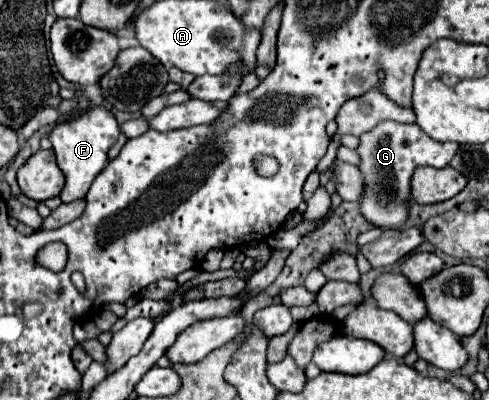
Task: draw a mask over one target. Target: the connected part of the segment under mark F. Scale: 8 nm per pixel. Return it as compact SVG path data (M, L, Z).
M94 106L88 108L84 114L68 120L68 122L58 122L52 132L50 132L50 142L52 142L52 150L56 154L58 166L66 176L66 186L60 194L62 202L74 202L86 196L92 180L100 174L100 170L106 164L108 158L108 148L112 144L116 144L120 136L120 128L118 122L114 118L114 114L104 108L104 106Z

